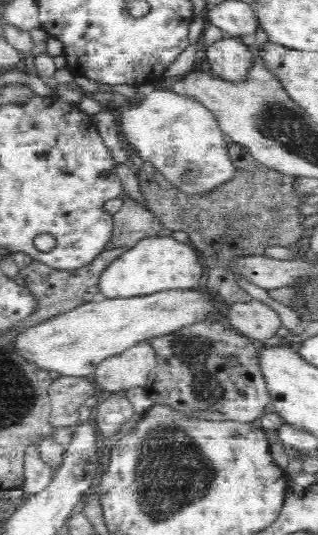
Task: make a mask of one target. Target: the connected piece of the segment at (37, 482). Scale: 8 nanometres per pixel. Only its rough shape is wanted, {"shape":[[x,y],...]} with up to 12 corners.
{"shape":[[38,450],[24,455],[22,490],[33,496],[47,489],[56,475]]}

